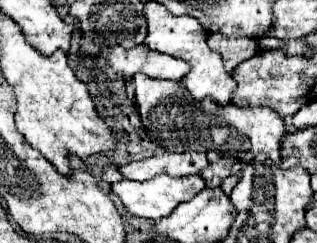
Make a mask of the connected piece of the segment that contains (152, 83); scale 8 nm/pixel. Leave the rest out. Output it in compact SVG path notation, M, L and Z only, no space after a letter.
M136 75L132 79L136 93L136 107L142 117L150 139L156 139L166 151L210 151L216 149L220 155L236 157L240 161L250 161L256 153L264 151L276 165L282 163L282 141L290 133L286 123L278 113L268 107L220 107L212 99L196 101L184 85L178 81L150 79Z

